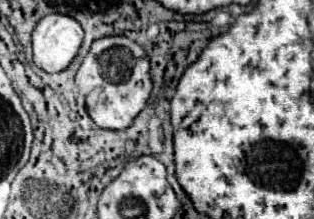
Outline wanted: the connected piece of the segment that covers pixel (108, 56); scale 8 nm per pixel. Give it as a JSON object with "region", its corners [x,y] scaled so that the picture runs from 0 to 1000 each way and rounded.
{"region":[[[322,169],[290,205],[277,260],[264,269],[239,379],[277,452],[283,534],[328,589],[392,598],[424,562],[424,543],[475,461],[475,260],[449,205],[404,169]]]}

